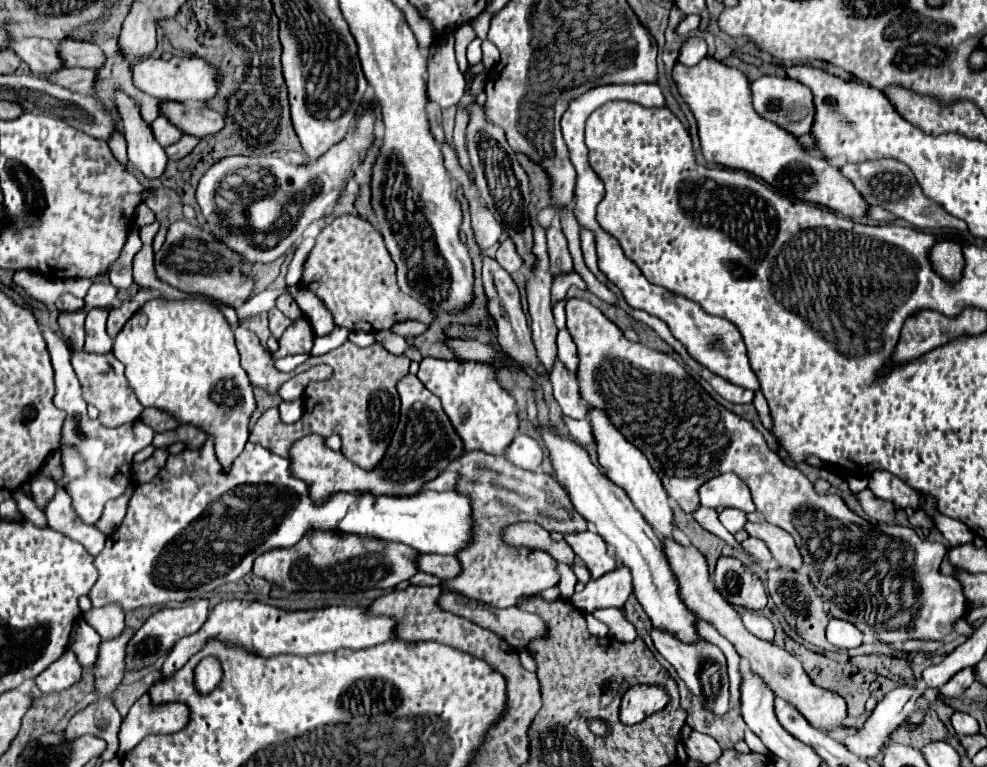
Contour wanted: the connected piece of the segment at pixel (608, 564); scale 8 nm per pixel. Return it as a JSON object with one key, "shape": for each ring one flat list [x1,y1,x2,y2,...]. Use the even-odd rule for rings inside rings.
{"shape":[[582,531,582,533,566,535,564,539,574,549,576,557,580,557,584,561,584,565,588,567,588,571,594,579,598,579,600,575,604,575,606,571,612,571,616,567,616,559,608,553,606,543,604,543,604,539,600,539,600,535,596,535,592,531]]}

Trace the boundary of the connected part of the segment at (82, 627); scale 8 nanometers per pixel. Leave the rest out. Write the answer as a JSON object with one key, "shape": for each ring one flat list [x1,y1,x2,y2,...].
{"shape":[[80,617,74,625,72,631,72,639,70,639,70,649,76,653,78,661,84,667,94,667,96,659,98,659,98,649,100,649,100,635,88,625,84,623,84,619]]}

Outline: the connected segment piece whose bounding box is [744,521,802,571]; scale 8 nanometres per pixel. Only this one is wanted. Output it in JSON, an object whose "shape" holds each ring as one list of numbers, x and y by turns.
{"shape":[[766,521,746,523,744,529,748,531,750,537,758,537,768,545,772,557,778,561,778,565,782,569,798,571,802,567,802,555,800,555,798,547,796,547,796,543,788,531,782,531,780,527,770,525]]}

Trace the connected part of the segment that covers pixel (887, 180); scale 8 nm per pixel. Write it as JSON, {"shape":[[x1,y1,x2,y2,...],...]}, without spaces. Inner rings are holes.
{"shape":[[872,159,864,163,848,163,842,167,842,173,854,183,854,187,862,193,868,205,880,205,892,211,896,217,912,223,918,229,934,229,934,227,954,227,966,229,966,223,948,215,940,205,934,205,918,187,918,181,908,165,896,159],[930,209,930,213,926,213]]}

